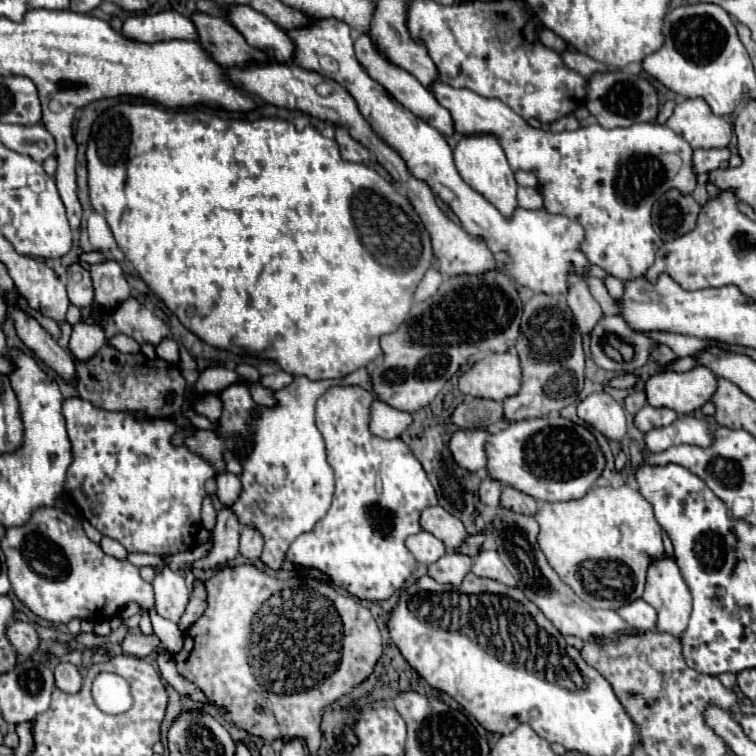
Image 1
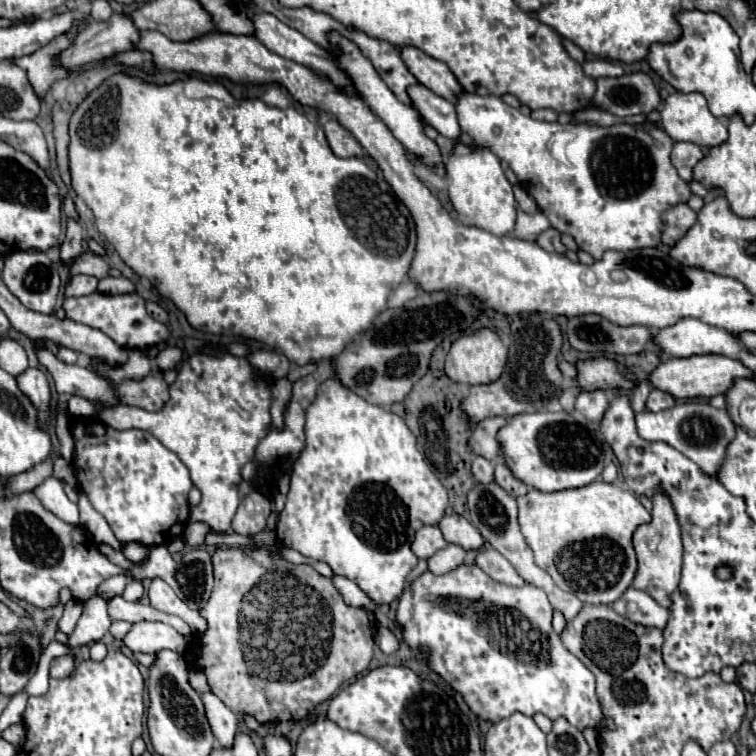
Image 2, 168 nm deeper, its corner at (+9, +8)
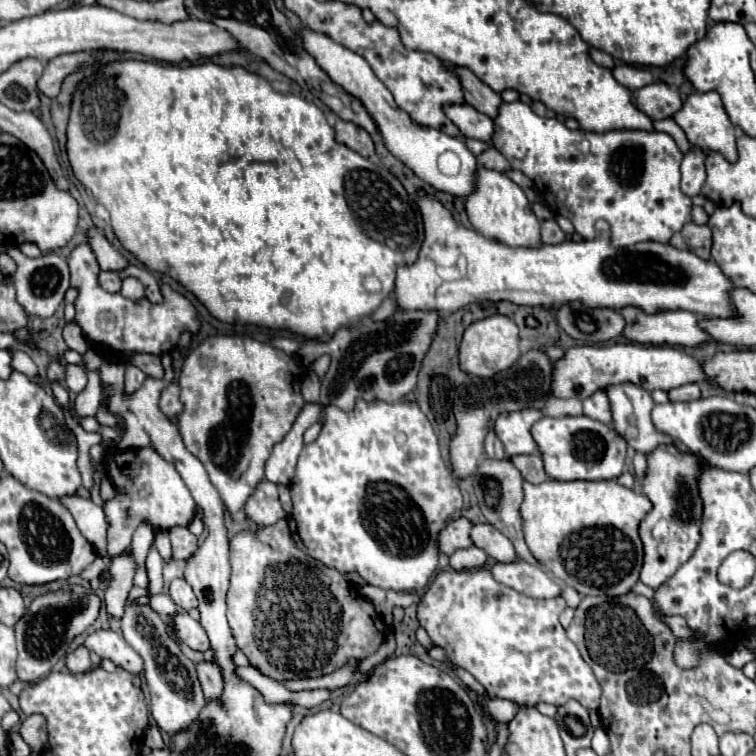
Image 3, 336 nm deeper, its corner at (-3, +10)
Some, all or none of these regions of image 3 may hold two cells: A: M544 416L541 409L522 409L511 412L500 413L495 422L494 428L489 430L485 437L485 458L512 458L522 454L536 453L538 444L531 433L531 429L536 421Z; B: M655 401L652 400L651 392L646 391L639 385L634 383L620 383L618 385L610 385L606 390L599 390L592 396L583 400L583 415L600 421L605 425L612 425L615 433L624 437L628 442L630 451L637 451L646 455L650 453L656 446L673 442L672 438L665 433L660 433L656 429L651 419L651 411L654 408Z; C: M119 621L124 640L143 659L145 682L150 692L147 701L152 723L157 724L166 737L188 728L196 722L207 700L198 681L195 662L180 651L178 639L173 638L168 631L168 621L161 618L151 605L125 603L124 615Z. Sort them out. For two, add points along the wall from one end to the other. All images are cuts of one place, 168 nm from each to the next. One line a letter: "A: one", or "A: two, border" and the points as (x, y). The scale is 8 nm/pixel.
A: two, border (494, 428), (495, 434), (501, 440), (507, 457)
B: two, border (605, 390), (605, 395), (609, 401), (612, 424)
C: one

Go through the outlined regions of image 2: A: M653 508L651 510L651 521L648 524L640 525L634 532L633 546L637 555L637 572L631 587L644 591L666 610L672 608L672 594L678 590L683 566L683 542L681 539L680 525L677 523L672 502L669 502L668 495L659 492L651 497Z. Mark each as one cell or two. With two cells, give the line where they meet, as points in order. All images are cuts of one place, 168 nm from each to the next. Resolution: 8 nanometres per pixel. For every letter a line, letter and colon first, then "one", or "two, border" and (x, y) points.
A: one

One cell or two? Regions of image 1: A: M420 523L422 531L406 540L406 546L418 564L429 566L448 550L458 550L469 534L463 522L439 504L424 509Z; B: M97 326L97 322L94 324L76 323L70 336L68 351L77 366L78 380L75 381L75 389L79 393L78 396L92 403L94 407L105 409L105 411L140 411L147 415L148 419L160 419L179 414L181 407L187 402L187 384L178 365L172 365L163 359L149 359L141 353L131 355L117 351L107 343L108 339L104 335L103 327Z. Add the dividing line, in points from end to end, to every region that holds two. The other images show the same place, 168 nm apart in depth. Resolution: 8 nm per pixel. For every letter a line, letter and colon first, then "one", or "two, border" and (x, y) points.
A: two, border (422, 530), (427, 530), (433, 534), (447, 550)
B: two, border (107, 343), (88, 359), (75, 361)

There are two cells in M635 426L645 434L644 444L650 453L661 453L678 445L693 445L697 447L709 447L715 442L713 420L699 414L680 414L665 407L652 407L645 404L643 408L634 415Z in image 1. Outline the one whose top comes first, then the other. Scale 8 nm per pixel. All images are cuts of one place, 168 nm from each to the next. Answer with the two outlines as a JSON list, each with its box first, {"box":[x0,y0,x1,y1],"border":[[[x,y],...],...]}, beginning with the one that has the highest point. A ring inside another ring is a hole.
[{"box":[634,404,676,432],"border":[[[645,404],[643,408],[634,415],[634,424],[642,432],[652,430],[654,427],[666,426],[667,423],[676,419],[675,411],[665,407],[652,407]]]},{"box":[644,414,715,453],"border":[[[680,414],[666,426],[654,427],[644,437],[646,450],[661,453],[678,445],[709,447],[715,442],[713,420],[699,414]]]}]

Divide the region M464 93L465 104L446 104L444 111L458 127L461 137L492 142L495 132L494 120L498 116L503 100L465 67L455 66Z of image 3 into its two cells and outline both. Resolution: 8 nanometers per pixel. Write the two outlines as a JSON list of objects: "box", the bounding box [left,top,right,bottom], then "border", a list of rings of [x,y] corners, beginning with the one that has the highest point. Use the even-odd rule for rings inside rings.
[{"box":[455,66,503,120],"border":[[[455,66],[456,73],[459,78],[464,93],[465,104],[474,107],[495,120],[498,116],[500,107],[503,105],[503,100],[500,94],[494,92],[489,85],[486,85],[465,67]]]},{"box":[443,104,495,143],"border":[[[446,104],[443,109],[454,126],[460,129],[461,137],[478,139],[484,143],[492,142],[495,125],[491,117],[468,104]]]}]

